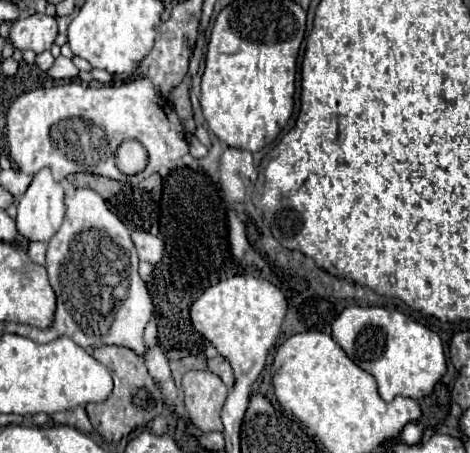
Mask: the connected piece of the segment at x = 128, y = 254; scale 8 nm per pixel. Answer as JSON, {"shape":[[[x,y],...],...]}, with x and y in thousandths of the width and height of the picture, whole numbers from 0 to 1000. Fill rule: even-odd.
{"shape":[[[147,417],[138,430],[138,488],[100,541],[104,620],[121,651],[121,691],[109,726],[36,717],[36,740],[104,757],[130,740],[168,766],[262,762],[309,779],[304,726],[326,700],[321,651],[291,603],[291,554],[274,506],[240,475],[223,439],[198,417]]]}

